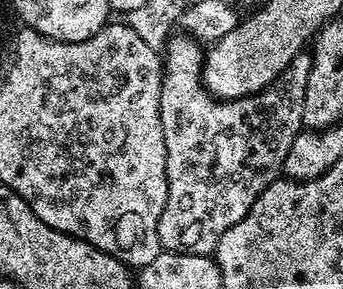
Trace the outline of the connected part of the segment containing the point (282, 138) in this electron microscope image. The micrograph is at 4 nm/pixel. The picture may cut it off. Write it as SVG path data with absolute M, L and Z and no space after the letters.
M189 36L171 37L164 47L164 61L162 63L162 87L160 88L160 124L164 132L164 148L166 149L166 175L168 176L168 196L166 197L166 207L158 221L158 235L163 251L172 254L204 254L213 255L218 246L220 236L232 228L245 214L252 208L256 201L270 183L275 181L276 175L281 171L284 156L288 156L288 148L292 148L292 140L303 129L302 113L304 112L304 96L306 95L306 85L308 84L308 72L310 71L310 54L303 52L297 54L290 63L279 72L277 80L271 82L265 90L258 94L249 94L243 98L231 98L229 100L219 100L214 95L206 91L202 84L202 64L204 61L204 50L201 45Z

